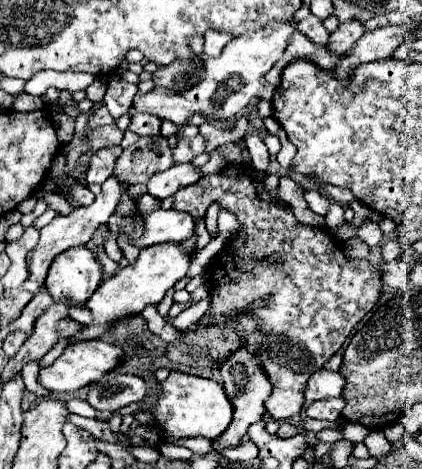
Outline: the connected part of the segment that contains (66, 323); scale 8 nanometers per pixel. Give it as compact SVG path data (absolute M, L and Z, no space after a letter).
M61 320L57 325L58 333L60 334L60 339L73 336L82 327L83 325L75 320Z

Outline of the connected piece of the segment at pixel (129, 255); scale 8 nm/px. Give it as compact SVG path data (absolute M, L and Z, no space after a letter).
M119 236L117 238L117 242L123 251L124 257L128 260L128 262L130 264L134 263L140 253L140 249L131 245L129 240L126 240L124 236Z

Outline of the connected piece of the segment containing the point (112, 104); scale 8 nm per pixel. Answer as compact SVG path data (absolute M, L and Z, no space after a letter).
M114 78L108 82L108 90L104 94L104 104L108 106L114 120L118 120L122 114L126 114L132 106L132 98L136 96L138 86L122 82L120 78Z

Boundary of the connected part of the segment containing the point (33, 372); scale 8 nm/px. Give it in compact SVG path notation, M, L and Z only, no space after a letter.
M30 360L30 362L26 362L26 366L22 368L24 384L26 384L26 388L28 388L30 392L34 392L36 396L48 396L50 392L46 392L46 390L38 384L38 380L36 380L38 372L40 372L40 360Z

